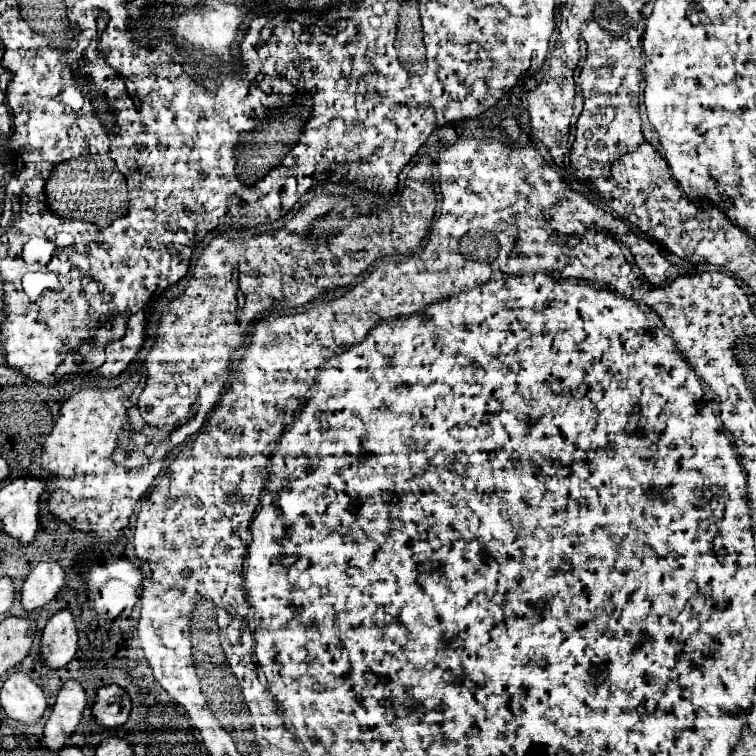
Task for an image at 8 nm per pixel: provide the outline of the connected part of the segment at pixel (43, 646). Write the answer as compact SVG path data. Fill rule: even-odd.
M58 611L46 623L40 639L40 657L48 669L66 667L78 647L78 633L70 611Z

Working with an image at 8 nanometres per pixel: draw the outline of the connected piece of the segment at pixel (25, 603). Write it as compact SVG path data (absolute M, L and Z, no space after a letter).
M42 561L38 563L32 573L26 577L22 589L20 589L20 599L22 607L30 613L46 605L56 597L56 593L64 585L64 571L56 561Z

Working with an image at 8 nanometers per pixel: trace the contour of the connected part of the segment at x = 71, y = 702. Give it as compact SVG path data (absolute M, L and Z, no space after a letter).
M68 681L56 695L52 713L44 725L44 747L50 751L60 751L66 739L76 731L76 725L86 707L86 691L80 683Z

